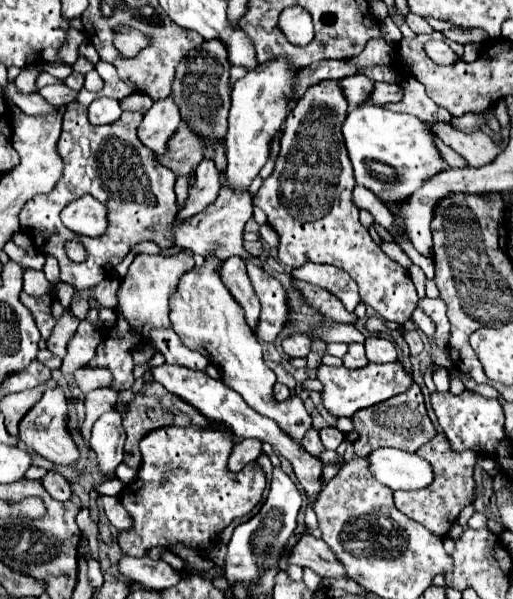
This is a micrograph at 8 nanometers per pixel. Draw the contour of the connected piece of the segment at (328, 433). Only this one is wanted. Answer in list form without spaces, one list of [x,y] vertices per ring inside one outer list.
[[[331,426],[321,428],[319,436],[321,436],[321,442],[325,444],[325,448],[329,448],[329,450],[337,450],[337,446],[345,440],[345,434],[339,432],[337,428],[331,428]]]

